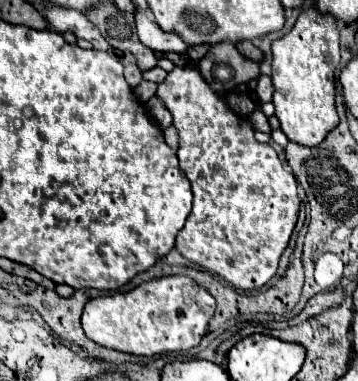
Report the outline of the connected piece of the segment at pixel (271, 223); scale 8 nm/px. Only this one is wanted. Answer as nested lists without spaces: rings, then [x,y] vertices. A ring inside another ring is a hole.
[[[174,66],[166,80],[158,84],[156,96],[164,102],[172,114],[172,126],[178,130],[180,170],[192,184],[194,206],[184,224],[184,230],[176,236],[176,250],[190,262],[204,270],[224,278],[238,290],[262,288],[278,270],[278,260],[288,246],[290,234],[298,220],[298,184],[294,174],[280,162],[276,150],[270,144],[260,144],[254,138],[250,122],[234,114],[226,102],[202,80],[194,66]]]

